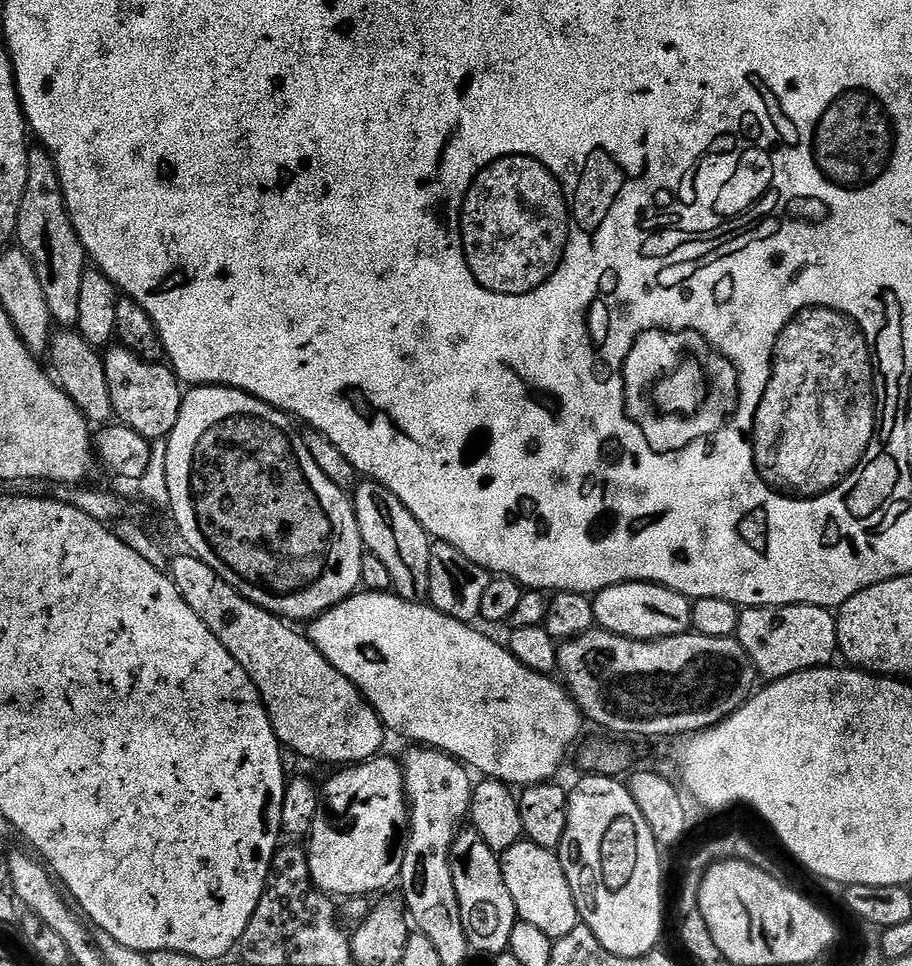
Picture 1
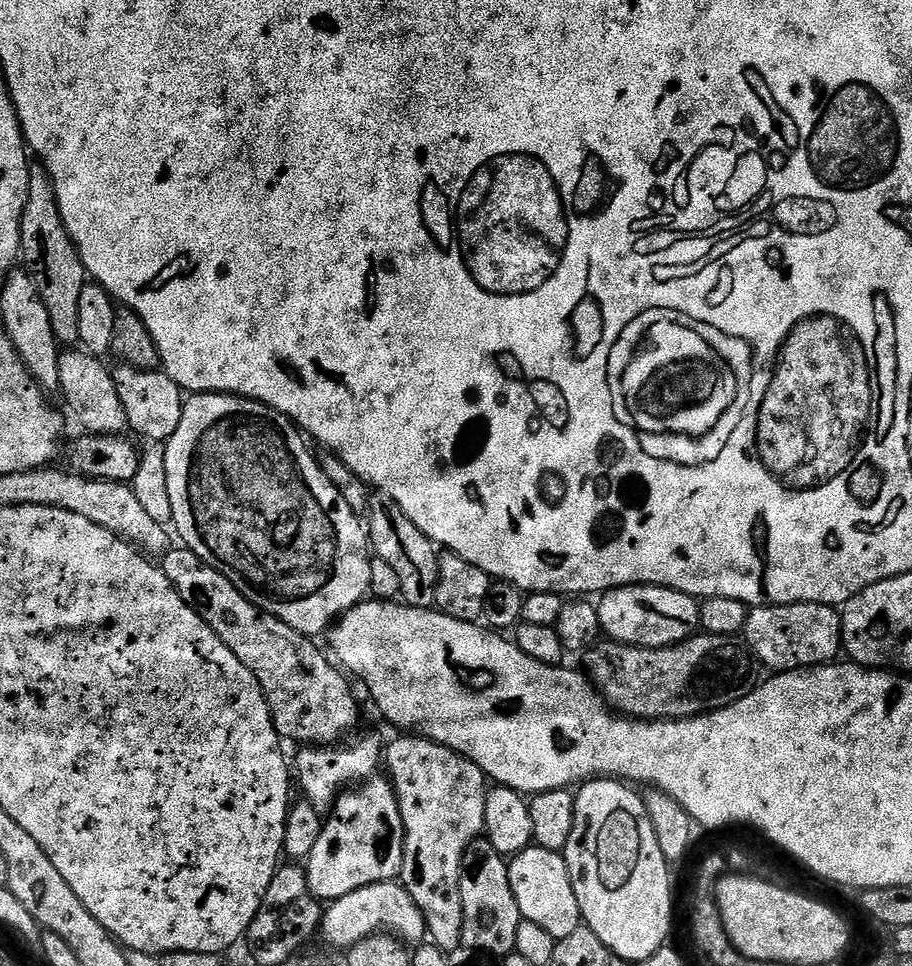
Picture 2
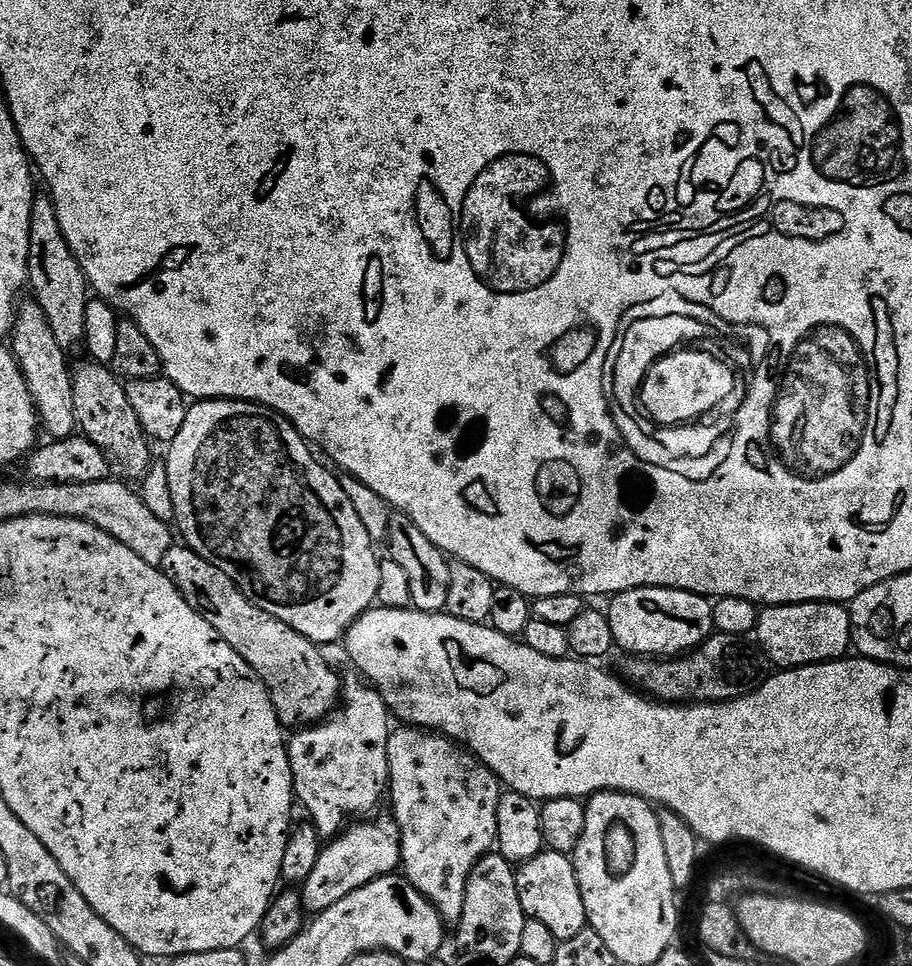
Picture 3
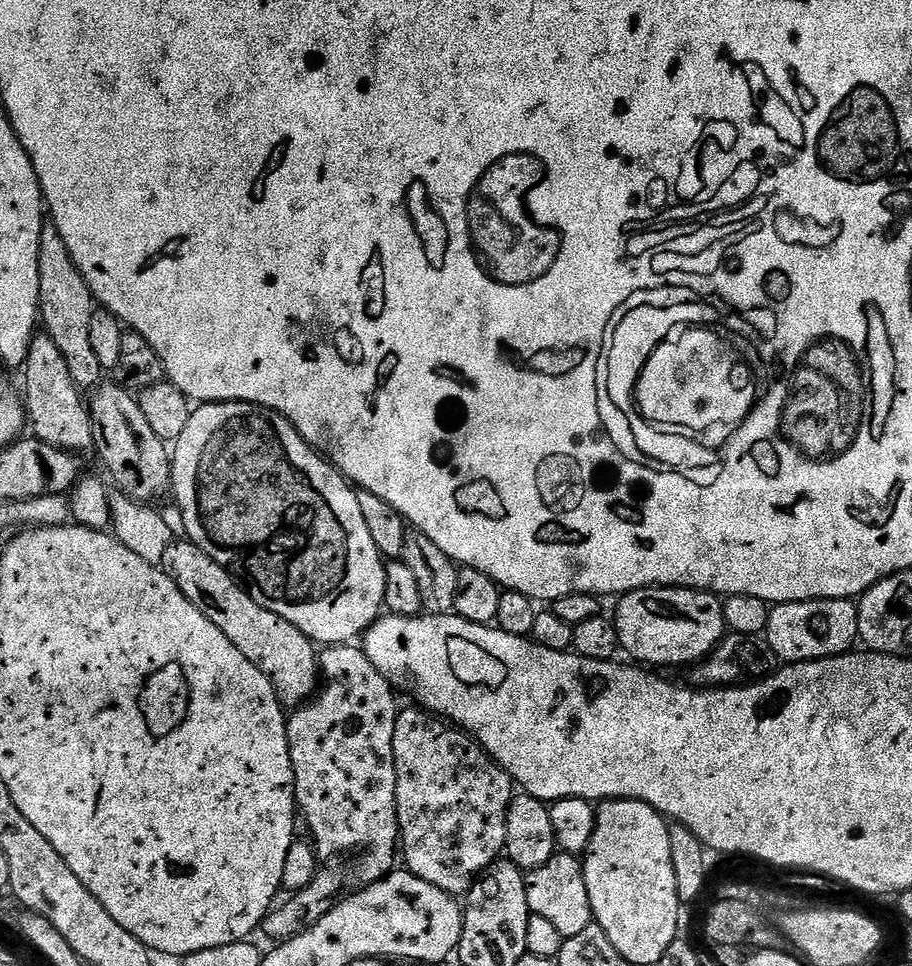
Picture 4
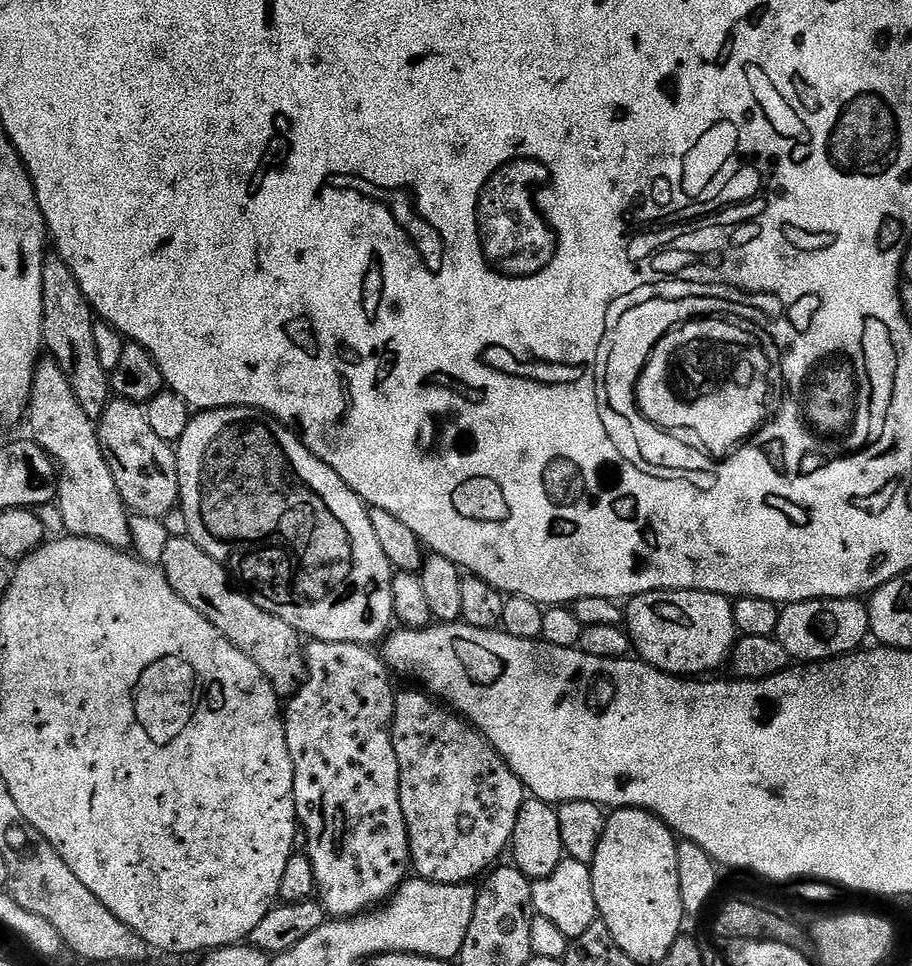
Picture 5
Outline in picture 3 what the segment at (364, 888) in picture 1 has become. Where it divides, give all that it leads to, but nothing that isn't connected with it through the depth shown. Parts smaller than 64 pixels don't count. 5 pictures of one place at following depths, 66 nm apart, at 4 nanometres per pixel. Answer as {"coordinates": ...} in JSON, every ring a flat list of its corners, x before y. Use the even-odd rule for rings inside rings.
{"coordinates":[[391,814,364,818,361,824,349,823,338,836,333,836,321,847,318,866,302,885,304,907,309,913,325,912,334,902,342,902,346,894,354,894,362,886,383,876,393,875,401,867,400,827]]}

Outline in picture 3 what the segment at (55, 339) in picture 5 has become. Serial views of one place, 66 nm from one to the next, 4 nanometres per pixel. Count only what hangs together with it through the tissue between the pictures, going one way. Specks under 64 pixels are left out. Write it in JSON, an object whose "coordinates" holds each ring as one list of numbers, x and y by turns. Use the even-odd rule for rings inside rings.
{"coordinates":[[44,194,37,195,30,214,28,284,36,304,42,306,42,314,46,314,46,319,50,321,50,330,54,330,58,346,66,350,79,349,86,334,86,306,90,299,90,285,78,258,74,258,74,250,70,250,70,242,66,242,62,234,62,226,58,226,58,214,51,199]]}

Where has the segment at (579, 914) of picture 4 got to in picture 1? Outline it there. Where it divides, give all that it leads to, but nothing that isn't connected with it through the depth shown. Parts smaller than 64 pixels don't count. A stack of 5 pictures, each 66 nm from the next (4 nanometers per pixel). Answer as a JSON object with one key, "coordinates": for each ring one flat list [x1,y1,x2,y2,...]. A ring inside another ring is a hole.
{"coordinates":[[521,838,510,850,499,853,502,878,510,898,514,898,514,910,522,922,530,922,542,930,553,942,566,938,570,930,582,923,574,894,570,894,570,882,566,882,566,870,562,870,559,855,553,849,543,848,527,838]]}

